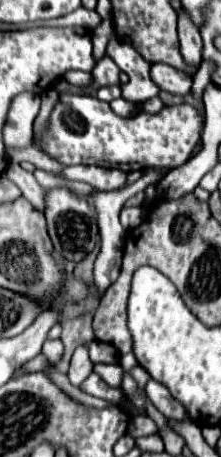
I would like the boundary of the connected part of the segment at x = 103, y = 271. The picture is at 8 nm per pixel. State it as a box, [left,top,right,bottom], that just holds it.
[92,169,160,291]

